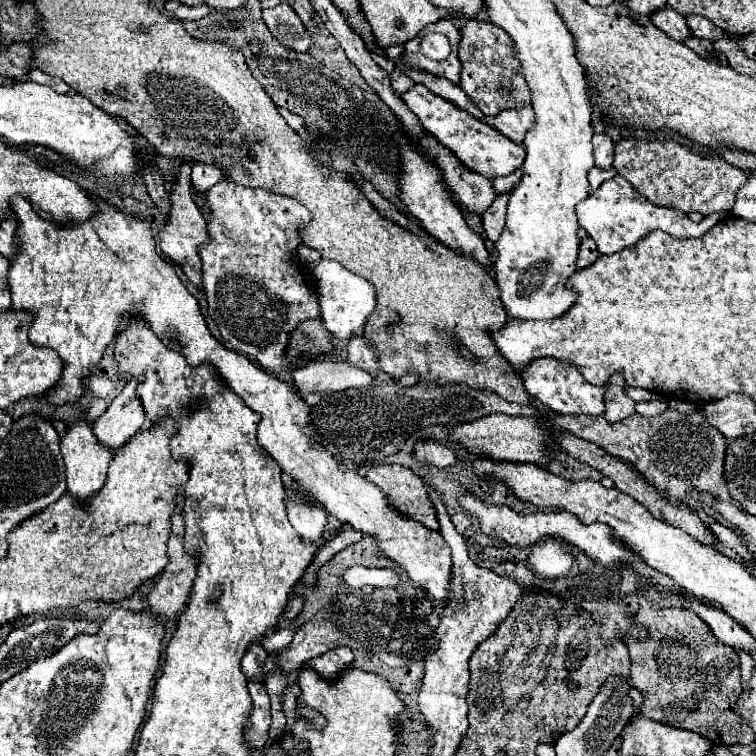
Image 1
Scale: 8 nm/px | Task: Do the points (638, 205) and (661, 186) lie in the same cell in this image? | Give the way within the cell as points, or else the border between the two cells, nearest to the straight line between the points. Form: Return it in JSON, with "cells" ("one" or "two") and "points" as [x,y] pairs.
{"cells":"two","points":[[618,175],[629,180],[630,184],[642,196],[650,200],[653,205],[671,208],[673,211],[684,212],[685,215],[688,215]]}

